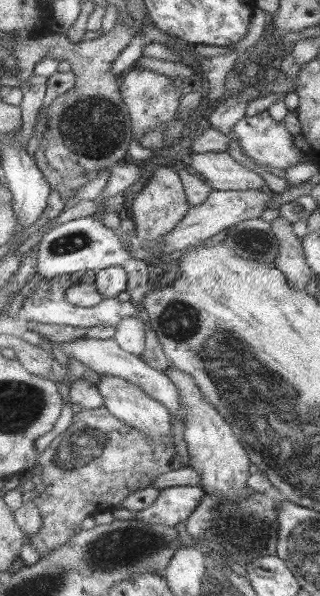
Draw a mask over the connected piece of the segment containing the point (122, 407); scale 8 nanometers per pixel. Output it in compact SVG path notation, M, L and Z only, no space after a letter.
M102 375L96 386L98 386L98 390L100 390L100 394L104 399L106 409L120 421L130 425L130 427L136 427L136 429L144 431L154 441L162 443L162 441L173 439L168 409L149 397L144 389L140 389L138 385L128 383L122 377L114 377L114 375Z

